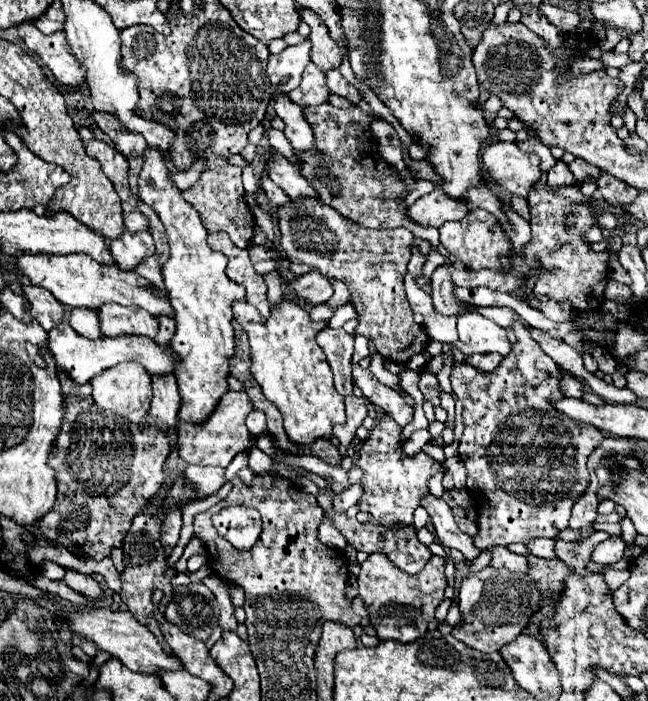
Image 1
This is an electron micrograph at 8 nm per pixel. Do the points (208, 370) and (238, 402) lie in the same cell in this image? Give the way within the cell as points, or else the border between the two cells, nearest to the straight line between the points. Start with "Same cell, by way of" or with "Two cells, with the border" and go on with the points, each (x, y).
Two cells, with the border (179, 420), (193, 424), (205, 423), (216, 410), (220, 399), (229, 390)

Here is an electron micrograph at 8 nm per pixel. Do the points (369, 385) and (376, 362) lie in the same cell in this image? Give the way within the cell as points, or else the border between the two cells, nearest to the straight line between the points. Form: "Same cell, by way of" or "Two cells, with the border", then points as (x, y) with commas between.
Two cells, with the border (368, 369), (383, 385), (398, 391), (413, 409)

